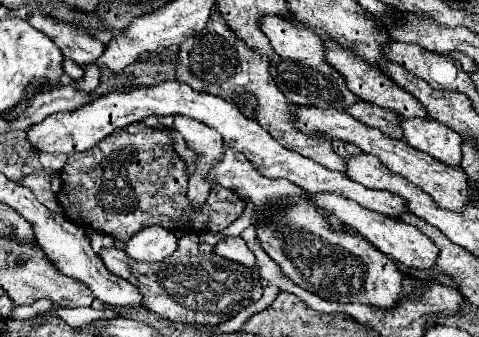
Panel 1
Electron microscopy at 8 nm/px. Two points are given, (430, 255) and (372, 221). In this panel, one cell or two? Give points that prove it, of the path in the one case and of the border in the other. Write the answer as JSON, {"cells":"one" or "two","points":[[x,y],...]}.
{"cells":"one","points":[[414,246],[387,233]]}

